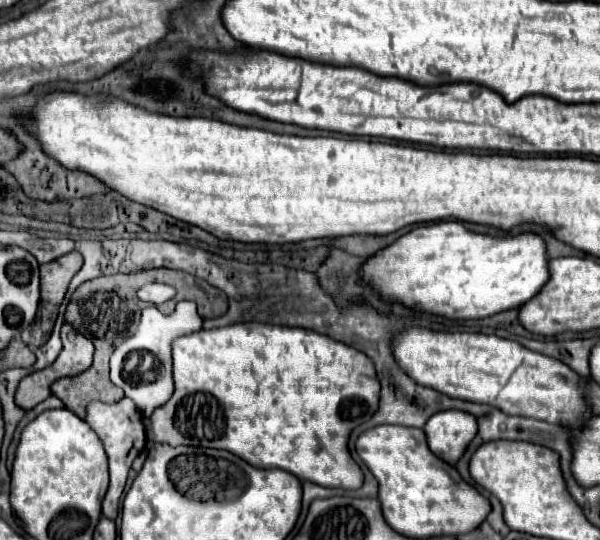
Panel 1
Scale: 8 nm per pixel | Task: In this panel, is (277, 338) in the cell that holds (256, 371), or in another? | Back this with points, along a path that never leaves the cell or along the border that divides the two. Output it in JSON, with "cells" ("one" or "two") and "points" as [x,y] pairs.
{"cells":"one","points":[[264,371]]}

